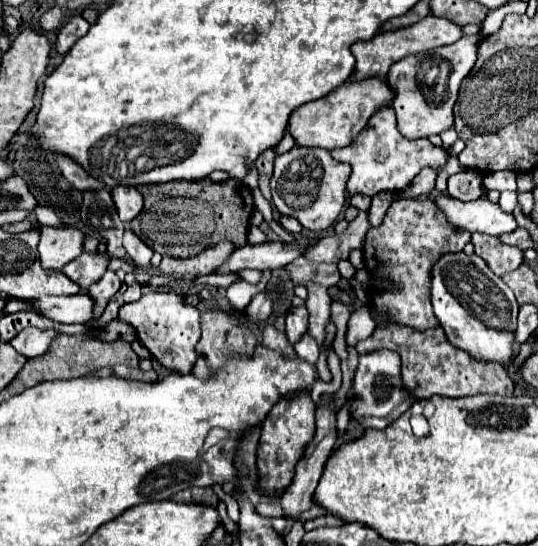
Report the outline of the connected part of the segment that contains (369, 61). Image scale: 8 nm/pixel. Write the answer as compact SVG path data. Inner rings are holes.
M427 16L421 22L409 26L409 28L401 28L401 30L393 30L393 32L379 32L377 36L373 36L367 42L357 42L351 46L351 52L355 56L355 70L351 74L351 80L367 80L367 78L385 78L389 72L389 66L409 54L415 52L425 52L437 46L445 46L445 44L453 44L463 36L461 26L445 20L445 18L437 18L437 16Z

